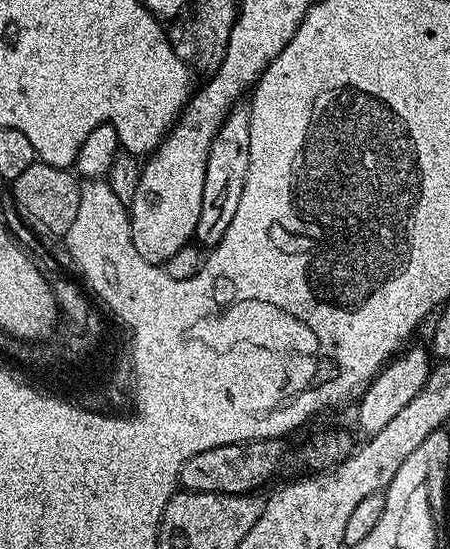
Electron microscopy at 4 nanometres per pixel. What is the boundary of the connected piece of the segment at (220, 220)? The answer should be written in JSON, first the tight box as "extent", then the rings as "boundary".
{"extent":[193,104,250,248],"boundary":[[[235,104],[228,116],[220,124],[216,136],[212,140],[212,148],[208,148],[208,168],[204,168],[204,200],[200,204],[200,220],[196,220],[196,232],[193,241],[202,248],[213,248],[224,240],[224,232],[228,232],[228,224],[232,224],[232,215],[240,204],[240,195],[244,193],[244,180],[248,177],[248,140],[250,139],[250,107],[246,104]]]}

